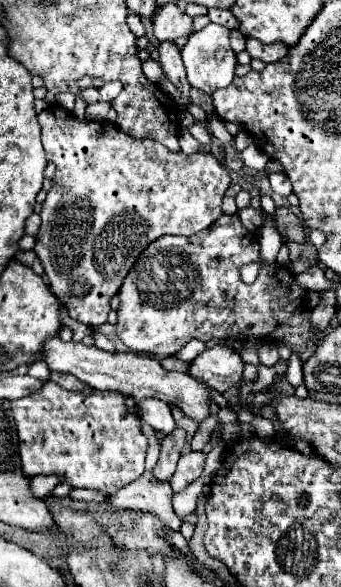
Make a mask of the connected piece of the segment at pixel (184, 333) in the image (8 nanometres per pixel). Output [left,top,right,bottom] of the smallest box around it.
[116,215,322,361]

